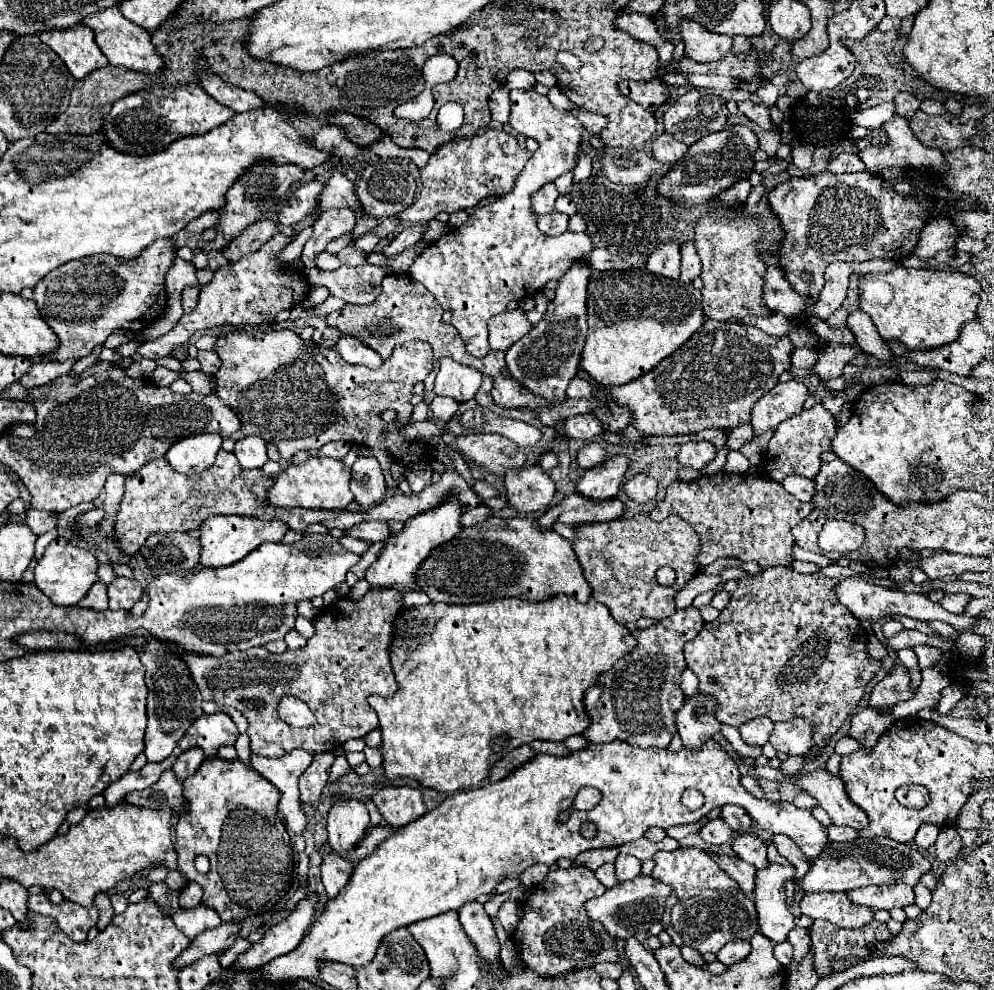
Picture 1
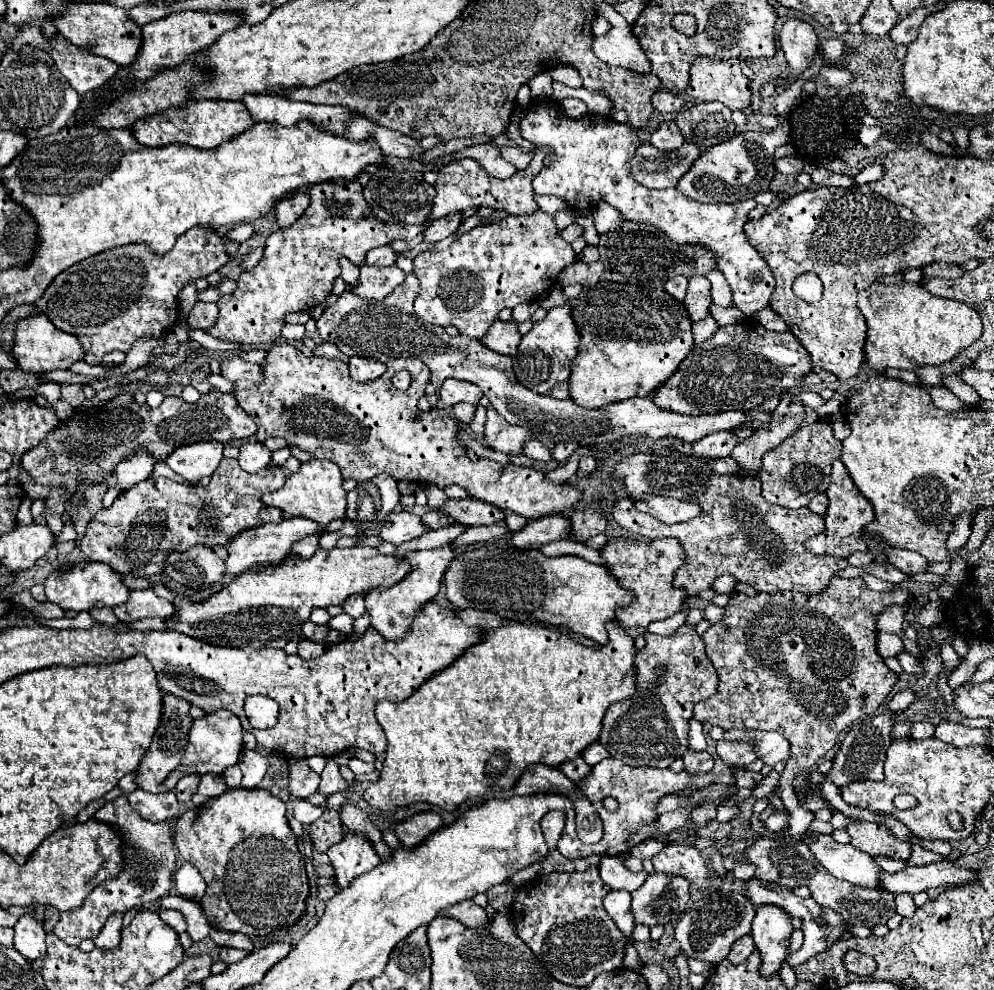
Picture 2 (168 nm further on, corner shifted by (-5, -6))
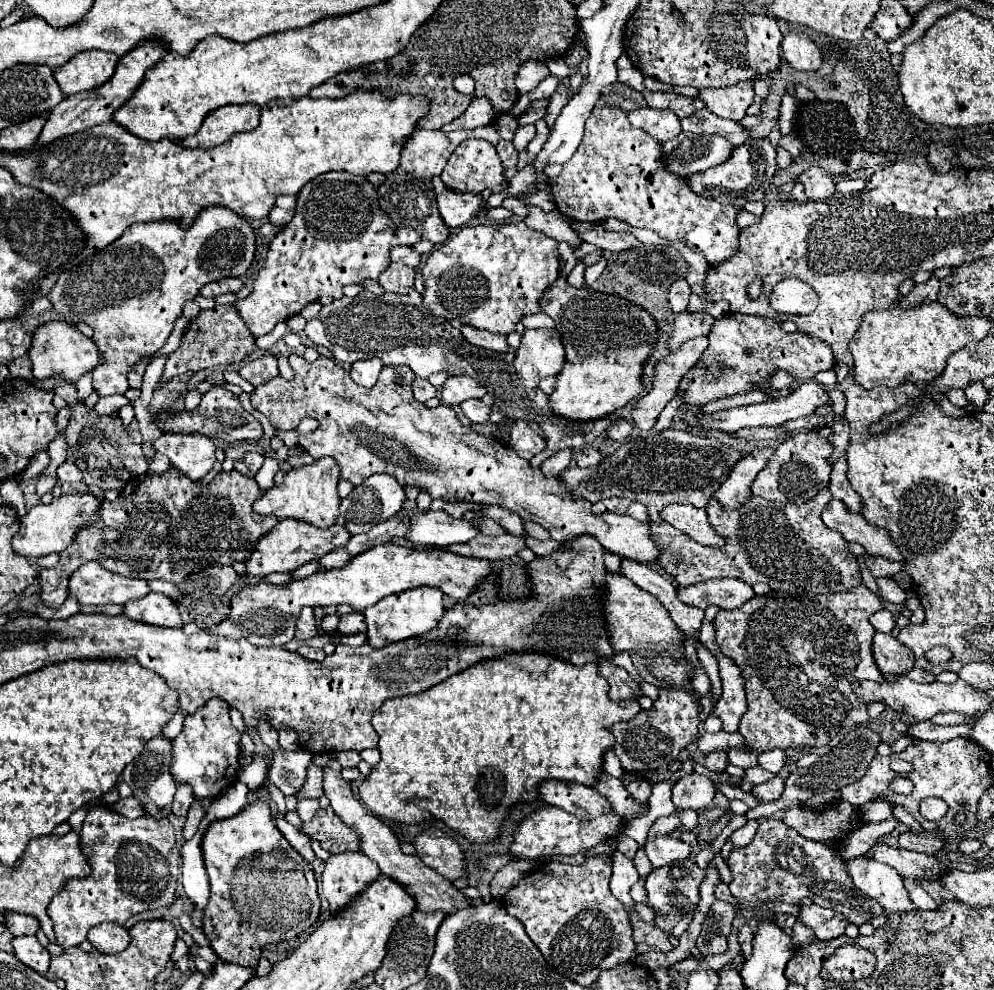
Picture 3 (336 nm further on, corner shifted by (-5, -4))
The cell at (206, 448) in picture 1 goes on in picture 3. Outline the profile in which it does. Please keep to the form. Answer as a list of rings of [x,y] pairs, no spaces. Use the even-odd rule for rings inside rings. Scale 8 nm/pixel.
[[[164,434],[158,440],[154,440],[152,446],[154,446],[156,452],[166,454],[170,458],[170,462],[178,470],[182,470],[194,482],[202,480],[210,472],[214,462],[216,462],[216,456],[214,456],[216,448],[214,448],[214,444],[212,444],[212,440],[208,436],[202,436],[202,434]]]

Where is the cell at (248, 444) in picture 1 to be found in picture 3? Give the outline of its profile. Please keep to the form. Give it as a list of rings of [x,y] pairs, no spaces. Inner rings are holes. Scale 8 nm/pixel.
[[[246,452],[244,462],[246,462],[246,466],[250,468],[250,472],[254,472],[254,474],[256,474],[256,472],[260,470],[262,462],[264,462],[264,456],[262,456],[262,454],[258,454],[258,452]]]

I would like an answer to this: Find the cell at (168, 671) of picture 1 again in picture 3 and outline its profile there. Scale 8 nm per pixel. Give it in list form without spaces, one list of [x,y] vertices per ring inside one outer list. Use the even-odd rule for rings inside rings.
[[[156,736],[156,738],[152,738],[152,742],[148,742],[144,752],[138,754],[134,758],[134,762],[128,764],[122,772],[122,780],[132,788],[134,798],[142,804],[144,812],[156,820],[170,816],[172,798],[176,794],[176,788],[178,788],[172,774],[170,774],[170,760],[172,760],[170,750],[172,750],[172,742],[164,736]]]

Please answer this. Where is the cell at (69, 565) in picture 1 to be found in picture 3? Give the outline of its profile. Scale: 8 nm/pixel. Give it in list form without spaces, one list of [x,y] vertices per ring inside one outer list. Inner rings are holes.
[[[86,562],[80,566],[72,576],[70,576],[70,594],[78,598],[80,604],[90,604],[90,606],[102,606],[102,604],[126,604],[136,598],[144,598],[148,594],[148,582],[140,578],[128,578],[122,574],[114,574],[110,570],[104,570],[98,562]]]

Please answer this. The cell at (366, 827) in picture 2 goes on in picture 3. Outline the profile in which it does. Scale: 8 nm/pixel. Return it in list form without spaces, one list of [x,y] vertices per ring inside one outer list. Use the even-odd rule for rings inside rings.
[[[330,758],[324,766],[322,766],[322,772],[324,772],[324,796],[330,800],[330,806],[332,810],[342,818],[344,824],[348,824],[350,828],[356,830],[356,834],[360,834],[362,838],[362,852],[372,858],[380,872],[388,878],[392,878],[394,882],[398,882],[400,886],[404,886],[404,890],[408,894],[412,894],[412,898],[416,900],[416,908],[420,906],[420,910],[444,910],[446,914],[452,914],[460,908],[466,908],[468,902],[466,902],[466,896],[460,894],[458,888],[454,888],[446,878],[438,876],[436,870],[428,868],[420,858],[416,856],[406,856],[400,848],[400,842],[398,838],[392,834],[392,830],[378,818],[374,816],[370,810],[366,810],[366,806],[362,806],[354,794],[352,794],[352,788],[350,784],[342,778],[342,766]]]

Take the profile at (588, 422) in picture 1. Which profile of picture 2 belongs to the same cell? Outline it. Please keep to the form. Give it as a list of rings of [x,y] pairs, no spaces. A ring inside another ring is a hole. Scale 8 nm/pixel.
[[[560,442],[560,444],[556,444],[552,456],[558,462],[566,462],[566,458],[570,458],[572,452],[578,450],[578,448],[580,448],[580,444],[576,444],[576,442]]]

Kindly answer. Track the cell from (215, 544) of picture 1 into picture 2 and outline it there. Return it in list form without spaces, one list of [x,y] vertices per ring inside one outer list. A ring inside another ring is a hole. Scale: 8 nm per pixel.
[[[286,518],[284,522],[280,524],[262,524],[262,526],[256,526],[256,528],[248,528],[248,530],[242,530],[238,536],[234,536],[232,540],[226,542],[226,552],[228,552],[228,558],[224,560],[224,566],[226,566],[226,574],[230,578],[238,576],[240,572],[246,572],[254,566],[266,566],[266,564],[276,564],[280,560],[284,560],[288,554],[290,554],[290,546],[292,542],[308,536],[308,534],[314,534],[314,532],[320,532],[320,524],[312,524],[312,520],[304,520],[304,518]]]

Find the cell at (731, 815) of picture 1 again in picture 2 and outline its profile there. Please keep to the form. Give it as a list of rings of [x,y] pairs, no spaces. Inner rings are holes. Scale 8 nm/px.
[[[778,812],[778,814],[772,814],[772,816],[770,816],[770,820],[766,820],[762,826],[764,826],[766,830],[770,830],[770,832],[778,832],[778,830],[782,830],[786,824],[788,824],[786,814]]]

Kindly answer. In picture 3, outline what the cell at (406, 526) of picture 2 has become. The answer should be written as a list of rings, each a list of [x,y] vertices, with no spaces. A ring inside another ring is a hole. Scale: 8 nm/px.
[[[428,510],[412,518],[408,540],[412,540],[414,544],[444,548],[448,544],[468,542],[478,534],[478,524],[472,518],[452,518],[446,512]]]

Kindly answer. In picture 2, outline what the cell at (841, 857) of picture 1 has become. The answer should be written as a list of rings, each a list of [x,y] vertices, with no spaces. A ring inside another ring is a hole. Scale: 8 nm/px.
[[[942,860],[928,866],[904,866],[900,872],[880,870],[880,890],[890,894],[918,894],[922,890],[930,890],[936,886],[954,886],[972,882],[976,876],[972,870],[958,868],[954,862]]]

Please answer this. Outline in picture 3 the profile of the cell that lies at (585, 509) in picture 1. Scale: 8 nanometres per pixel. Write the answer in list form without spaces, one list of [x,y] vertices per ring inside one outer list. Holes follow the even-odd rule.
[[[512,534],[500,536],[480,536],[466,544],[450,544],[444,550],[468,558],[486,558],[486,560],[506,560],[512,558],[518,550],[526,548],[524,538],[516,538]]]

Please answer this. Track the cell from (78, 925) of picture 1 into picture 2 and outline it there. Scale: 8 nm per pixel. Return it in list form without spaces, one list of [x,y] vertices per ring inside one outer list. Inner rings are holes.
[[[130,772],[128,776],[124,776],[118,782],[118,788],[122,790],[122,794],[116,800],[106,802],[94,814],[96,820],[120,828],[120,832],[126,840],[126,848],[124,848],[126,864],[116,880],[108,880],[108,882],[96,886],[92,896],[88,896],[88,900],[84,900],[84,906],[80,906],[72,912],[60,912],[60,922],[54,926],[54,934],[70,946],[78,946],[82,940],[96,938],[98,932],[104,928],[106,918],[112,912],[128,912],[132,908],[140,908],[148,902],[154,902],[154,900],[166,896],[172,888],[172,872],[176,868],[176,854],[174,854],[174,846],[172,846],[170,824],[166,821],[146,822],[144,818],[136,816],[136,812],[130,808],[128,794],[138,788],[136,776],[138,776],[136,772]]]

